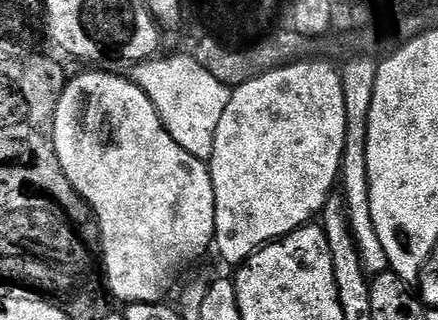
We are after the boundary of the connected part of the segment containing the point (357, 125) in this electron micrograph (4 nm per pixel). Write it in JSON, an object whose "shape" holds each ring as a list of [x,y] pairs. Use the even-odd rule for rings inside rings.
{"shape":[[[370,57],[352,58],[341,68],[341,72],[344,85],[344,109],[346,110],[346,148],[342,154],[340,191],[345,198],[350,231],[354,234],[363,269],[368,276],[373,277],[379,275],[381,271],[390,270],[388,253],[384,253],[384,245],[380,245],[380,237],[376,237],[376,225],[372,221],[370,186],[368,185],[368,157],[366,156],[368,113],[372,105],[372,93],[376,89],[378,63]]]}

